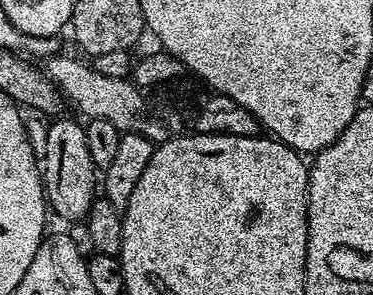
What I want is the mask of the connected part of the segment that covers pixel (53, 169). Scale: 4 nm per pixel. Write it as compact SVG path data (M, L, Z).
M56 118L55 124L47 131L43 139L43 151L41 147L41 174L43 176L43 193L47 197L48 208L55 211L66 221L86 220L92 203L97 198L97 172L93 165L93 157L89 157L89 144L85 141L86 126L78 118Z

